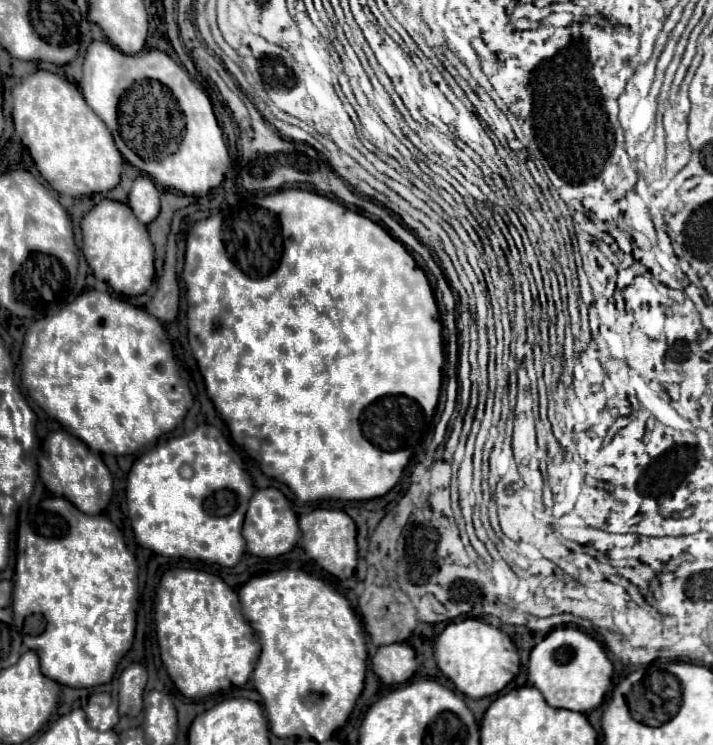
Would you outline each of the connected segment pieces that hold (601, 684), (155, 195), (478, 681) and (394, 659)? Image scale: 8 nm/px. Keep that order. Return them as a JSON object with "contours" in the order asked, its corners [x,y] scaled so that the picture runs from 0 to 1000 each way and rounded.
{"contours":[[[[798,839],[776,844],[756,866],[748,868],[745,885],[742,885],[742,917],[762,930],[767,944],[773,949],[812,954],[812,957],[826,957],[829,952],[843,946],[849,930],[858,923],[860,905],[860,890],[851,885],[846,868],[835,858],[829,858],[823,850],[812,847],[809,842],[798,842]]],[[[198,235],[187,243],[181,259],[181,278],[184,283],[189,283],[189,291],[203,302],[223,289],[223,256],[209,238]]],[[[672,831],[630,836],[610,860],[610,885],[621,906],[638,917],[641,928],[663,938],[700,930],[728,901],[728,877],[717,858]]],[[[548,863],[532,868],[520,885],[523,901],[540,919],[562,919],[576,911],[585,898],[582,874],[568,863]]]]}

